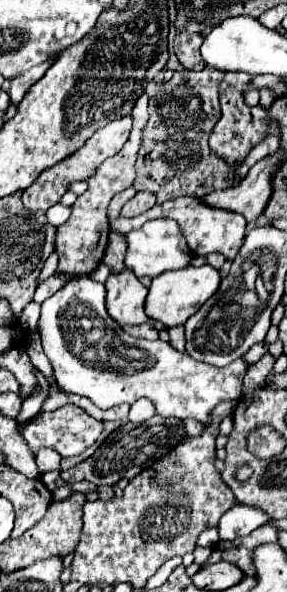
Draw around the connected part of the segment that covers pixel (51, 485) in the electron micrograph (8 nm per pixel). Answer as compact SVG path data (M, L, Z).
M47 472L41 476L42 482L46 484L46 487L53 491L53 489L62 486L62 484L66 484L66 482L60 477L59 472Z

